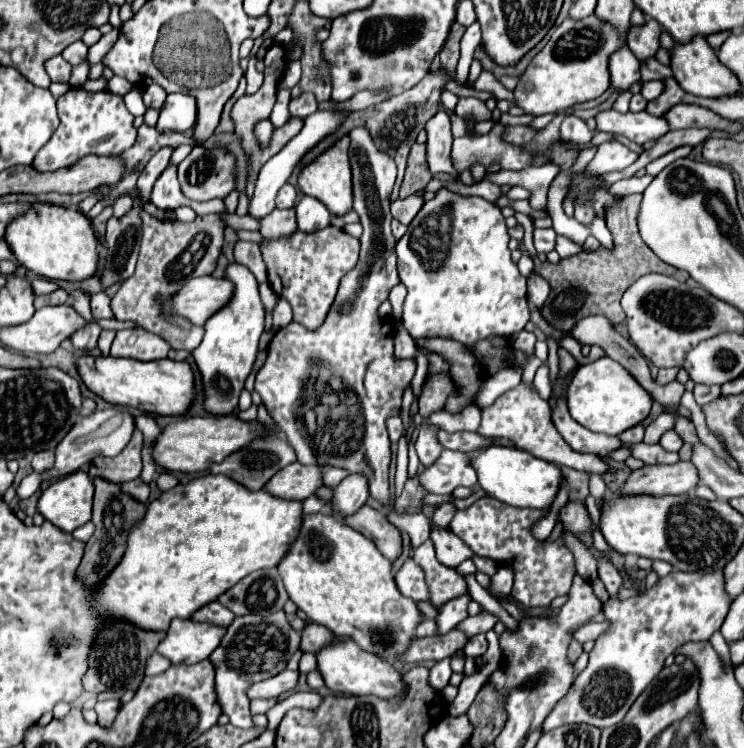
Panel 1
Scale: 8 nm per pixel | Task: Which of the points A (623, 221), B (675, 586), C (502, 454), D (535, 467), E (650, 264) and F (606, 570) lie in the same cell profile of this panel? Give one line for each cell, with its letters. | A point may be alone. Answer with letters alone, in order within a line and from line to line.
A E
B
C D
F

